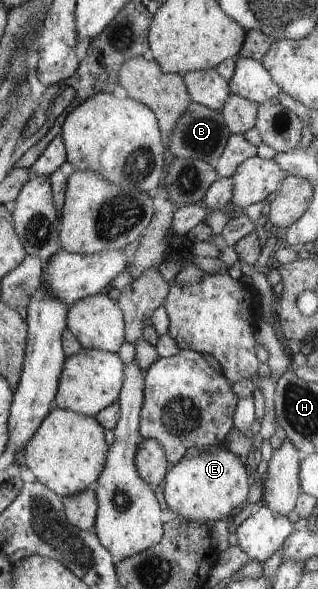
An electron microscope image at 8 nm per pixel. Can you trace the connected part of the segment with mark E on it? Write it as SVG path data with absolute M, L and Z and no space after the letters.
M226 446L202 448L199 449L198 453L192 458L183 457L183 459L171 469L171 473L167 473L165 485L163 485L163 493L168 508L173 511L173 513L177 513L177 515L190 522L211 524L229 518L229 515L233 515L231 511L237 509L237 507L247 499L247 493L249 493L249 473L247 473L245 465L243 465Z

